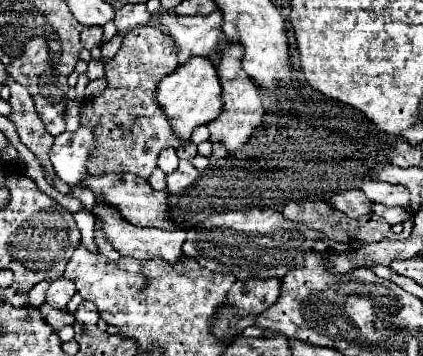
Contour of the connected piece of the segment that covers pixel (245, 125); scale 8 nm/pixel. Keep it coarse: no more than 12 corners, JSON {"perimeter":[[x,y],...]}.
{"perimeter":[[243,49],[223,51],[223,111],[207,123],[211,143],[241,149],[263,123]]}

